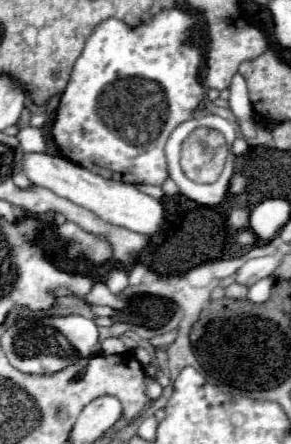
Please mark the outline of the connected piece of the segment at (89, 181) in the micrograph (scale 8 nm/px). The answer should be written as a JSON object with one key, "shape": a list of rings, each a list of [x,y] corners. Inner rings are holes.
{"shape":[[[27,154],[25,160],[23,160],[23,170],[33,184],[53,190],[55,194],[95,212],[99,218],[103,218],[103,220],[107,220],[115,226],[123,226],[127,230],[153,236],[155,232],[159,232],[159,228],[165,222],[165,212],[163,212],[163,206],[159,204],[159,200],[139,192],[133,184],[107,180],[107,178],[97,176],[91,170],[81,168],[81,166],[61,158],[61,156]]]}

